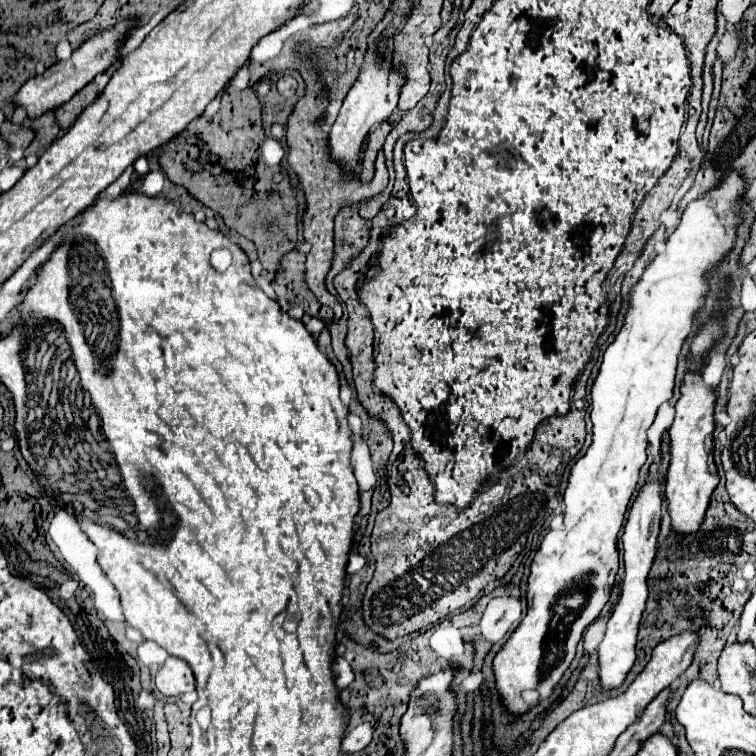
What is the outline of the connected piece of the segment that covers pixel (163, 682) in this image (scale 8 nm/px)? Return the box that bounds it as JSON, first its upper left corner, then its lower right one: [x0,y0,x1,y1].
[154,656,196,696]

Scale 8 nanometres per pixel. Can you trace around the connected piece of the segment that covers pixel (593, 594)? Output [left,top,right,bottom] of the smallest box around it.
[494,172,742,714]

